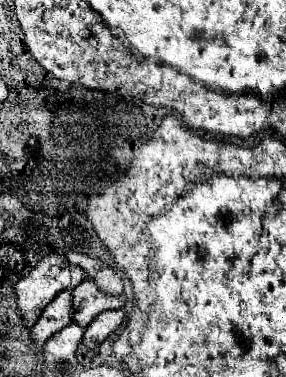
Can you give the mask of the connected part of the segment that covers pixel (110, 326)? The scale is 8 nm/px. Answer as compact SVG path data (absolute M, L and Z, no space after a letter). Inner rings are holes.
M107 310L103 314L99 314L87 328L83 334L83 344L87 348L97 348L109 334L113 334L121 324L123 324L125 312L123 310Z

